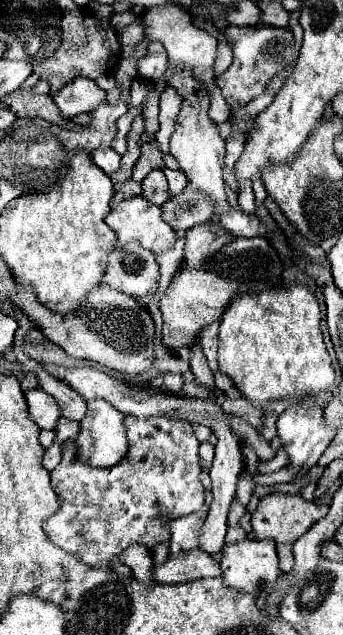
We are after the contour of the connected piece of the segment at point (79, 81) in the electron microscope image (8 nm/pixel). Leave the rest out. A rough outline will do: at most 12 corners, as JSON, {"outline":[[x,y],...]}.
{"outline":[[76,76],[54,96],[60,112],[74,118],[92,112],[106,92]]}

